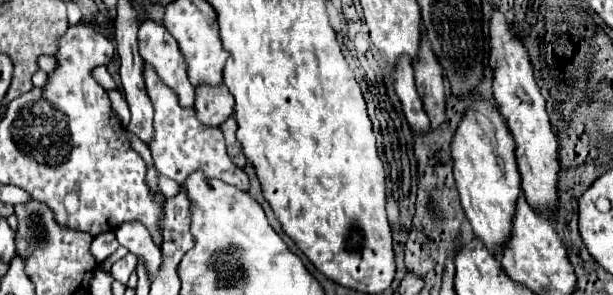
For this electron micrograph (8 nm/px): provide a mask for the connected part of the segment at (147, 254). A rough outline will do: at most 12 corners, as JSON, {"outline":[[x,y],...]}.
{"outline":[[139,220],[115,228],[121,246],[145,260],[153,278],[161,252]]}

